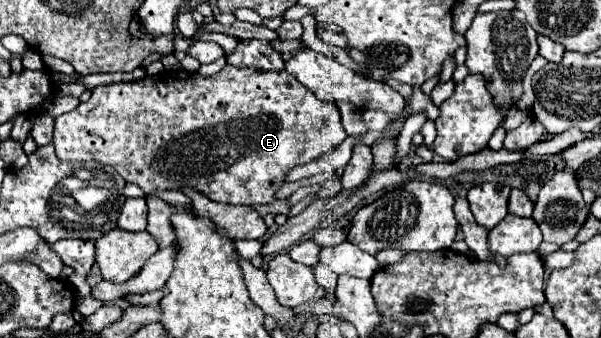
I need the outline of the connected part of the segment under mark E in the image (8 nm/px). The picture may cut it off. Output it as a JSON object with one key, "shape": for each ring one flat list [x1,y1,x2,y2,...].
{"shape":[[225,64,221,72,207,78,197,72,163,70,137,82,97,86,91,100,55,118,53,148,63,162,97,160,113,166,147,196,155,190,181,190,189,186,215,202,251,206,273,202,275,192,283,186,283,178,291,168,331,152,347,136,337,106,315,98,287,70,255,72,255,68]]}

